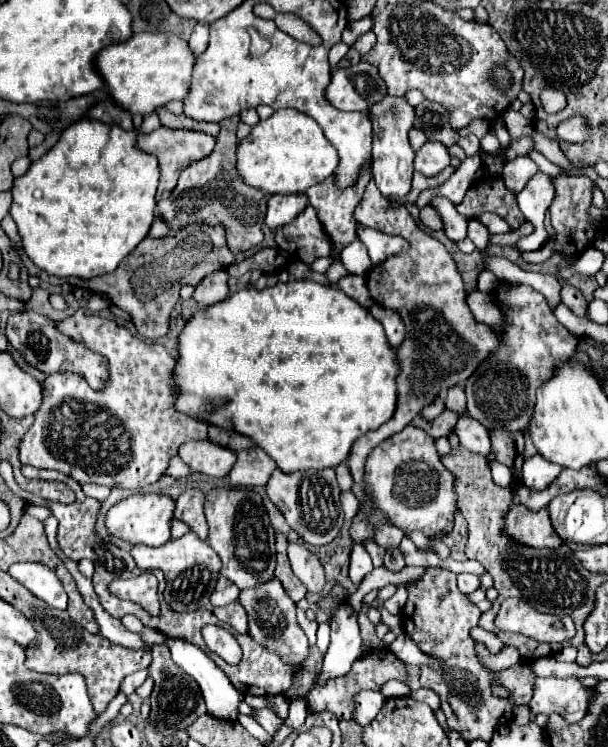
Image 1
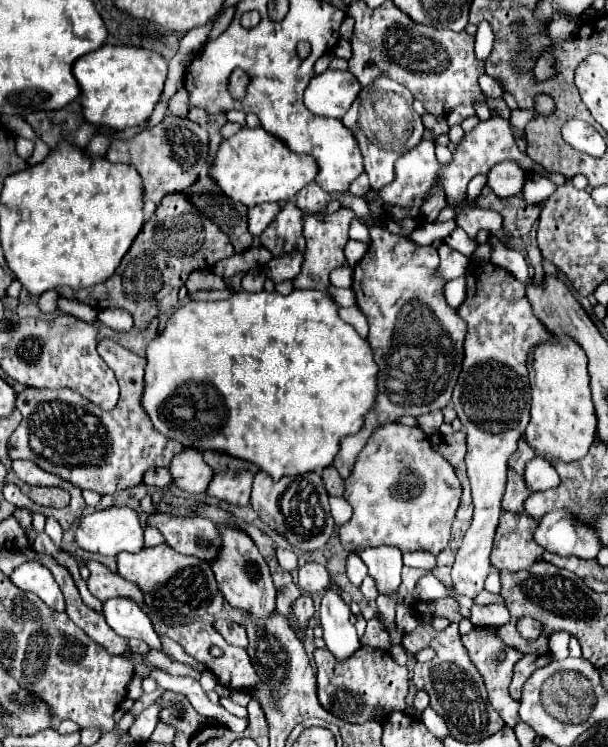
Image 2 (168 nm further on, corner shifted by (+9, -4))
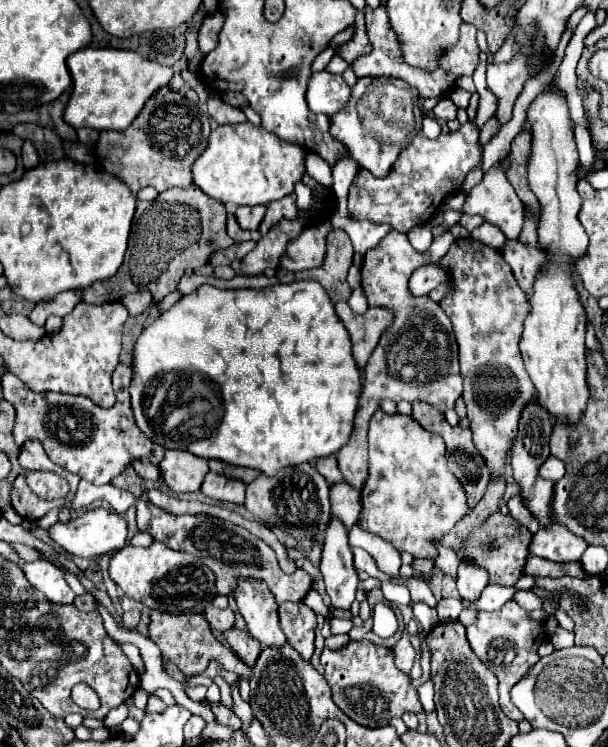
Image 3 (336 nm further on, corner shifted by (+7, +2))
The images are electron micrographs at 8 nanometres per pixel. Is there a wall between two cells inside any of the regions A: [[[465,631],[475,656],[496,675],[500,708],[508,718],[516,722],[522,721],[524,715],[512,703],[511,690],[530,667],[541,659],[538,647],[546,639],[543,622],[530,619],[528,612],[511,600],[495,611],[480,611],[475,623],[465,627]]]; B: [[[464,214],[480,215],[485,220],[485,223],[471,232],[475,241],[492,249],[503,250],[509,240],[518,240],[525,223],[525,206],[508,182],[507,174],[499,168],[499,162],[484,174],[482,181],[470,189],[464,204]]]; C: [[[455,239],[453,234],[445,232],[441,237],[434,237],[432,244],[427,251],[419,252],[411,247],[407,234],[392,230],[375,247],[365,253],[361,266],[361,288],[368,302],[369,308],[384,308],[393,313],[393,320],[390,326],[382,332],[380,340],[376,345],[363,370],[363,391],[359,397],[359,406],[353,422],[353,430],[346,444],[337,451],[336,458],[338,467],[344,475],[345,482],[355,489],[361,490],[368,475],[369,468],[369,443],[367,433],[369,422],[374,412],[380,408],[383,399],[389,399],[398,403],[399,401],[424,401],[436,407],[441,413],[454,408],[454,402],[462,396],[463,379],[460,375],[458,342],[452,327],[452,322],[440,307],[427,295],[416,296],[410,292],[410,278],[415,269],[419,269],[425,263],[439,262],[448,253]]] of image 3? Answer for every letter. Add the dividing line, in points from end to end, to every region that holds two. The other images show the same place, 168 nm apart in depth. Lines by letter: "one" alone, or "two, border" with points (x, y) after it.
A: one
B: two, border (485, 222), (493, 223), (509, 239)
C: one

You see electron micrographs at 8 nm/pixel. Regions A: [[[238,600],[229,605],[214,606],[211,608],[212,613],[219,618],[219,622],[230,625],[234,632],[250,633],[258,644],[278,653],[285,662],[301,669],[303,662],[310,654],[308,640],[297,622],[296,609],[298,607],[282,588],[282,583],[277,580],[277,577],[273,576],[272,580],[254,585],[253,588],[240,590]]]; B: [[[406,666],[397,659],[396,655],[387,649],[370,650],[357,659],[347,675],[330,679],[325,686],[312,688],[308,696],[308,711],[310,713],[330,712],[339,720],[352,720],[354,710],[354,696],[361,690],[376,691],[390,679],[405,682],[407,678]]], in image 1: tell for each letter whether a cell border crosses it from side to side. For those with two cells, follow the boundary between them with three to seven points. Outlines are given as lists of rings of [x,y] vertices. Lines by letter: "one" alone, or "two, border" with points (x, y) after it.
A: two, border (239, 602), (246, 612), (248, 631)
B: one

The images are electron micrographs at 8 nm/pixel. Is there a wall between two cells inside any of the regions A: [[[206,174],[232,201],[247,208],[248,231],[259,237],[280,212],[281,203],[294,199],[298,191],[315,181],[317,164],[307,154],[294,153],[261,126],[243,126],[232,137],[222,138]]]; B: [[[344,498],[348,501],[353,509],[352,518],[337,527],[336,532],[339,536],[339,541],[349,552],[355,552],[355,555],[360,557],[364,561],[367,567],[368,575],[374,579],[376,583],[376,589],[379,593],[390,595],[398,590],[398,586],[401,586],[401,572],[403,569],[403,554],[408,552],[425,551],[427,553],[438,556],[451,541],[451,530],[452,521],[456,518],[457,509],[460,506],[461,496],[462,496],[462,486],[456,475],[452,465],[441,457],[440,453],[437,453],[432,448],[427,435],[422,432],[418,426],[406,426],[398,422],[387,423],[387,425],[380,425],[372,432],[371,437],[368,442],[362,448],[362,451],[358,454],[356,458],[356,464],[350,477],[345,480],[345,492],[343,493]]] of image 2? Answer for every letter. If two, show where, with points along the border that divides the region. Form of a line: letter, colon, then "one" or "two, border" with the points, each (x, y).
A: two, border (280, 203), (263, 202), (247, 208)
B: two, border (355, 551), (359, 546), (371, 547), (385, 544), (395, 546), (402, 554)

